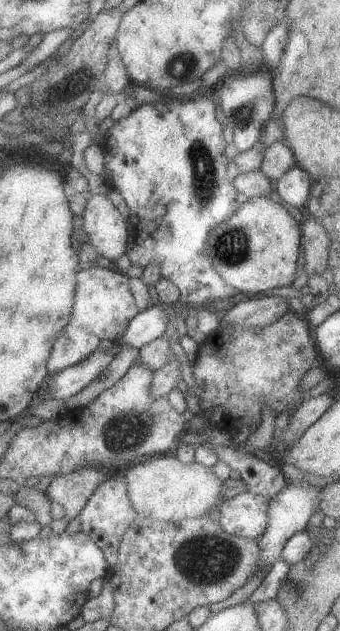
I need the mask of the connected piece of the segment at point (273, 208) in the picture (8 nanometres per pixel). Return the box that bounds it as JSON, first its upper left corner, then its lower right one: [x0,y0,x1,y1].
[209,198,303,296]

